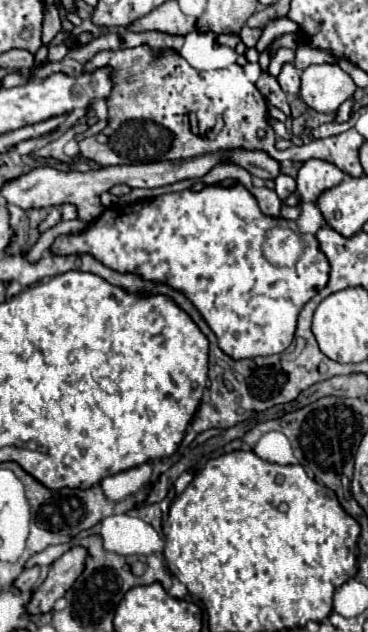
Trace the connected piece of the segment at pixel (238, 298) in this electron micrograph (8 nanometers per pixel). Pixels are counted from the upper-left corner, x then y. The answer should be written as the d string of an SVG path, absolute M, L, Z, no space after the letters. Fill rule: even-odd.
M235 182L233 186L207 184L203 186L203 190L169 192L145 200L143 204L123 204L105 208L103 214L95 222L91 222L85 230L77 234L57 236L51 246L51 254L55 256L89 254L115 272L139 274L147 282L161 282L171 286L173 290L183 292L191 300L191 304L199 310L209 328L215 332L219 348L233 360L243 360L285 352L295 338L297 316L301 308L329 282L331 264L327 256L321 252L319 242L313 234L311 240L305 242L303 254L299 256L295 266L275 268L265 260L261 244L265 240L267 230L277 226L291 228L301 238L305 236L293 220L265 216L259 210L255 196L241 182Z

